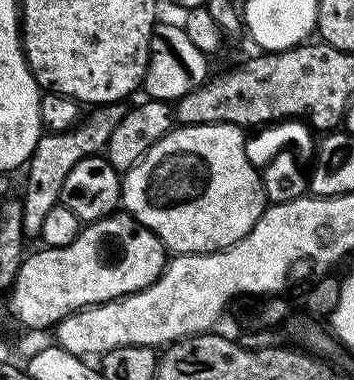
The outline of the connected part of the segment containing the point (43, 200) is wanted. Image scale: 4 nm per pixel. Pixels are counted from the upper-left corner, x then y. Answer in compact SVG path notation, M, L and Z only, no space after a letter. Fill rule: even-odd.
M107 111L92 112L95 114L90 117L89 122L80 122L72 130L65 130L61 133L42 134L40 140L37 141L36 151L27 162L27 170L29 169L29 171L23 197L24 210L21 211L24 224L28 228L33 227L35 231L40 230L48 214L58 206L63 179L70 173L71 167L80 158L98 154L102 150L100 148L110 142L117 122L105 112Z

